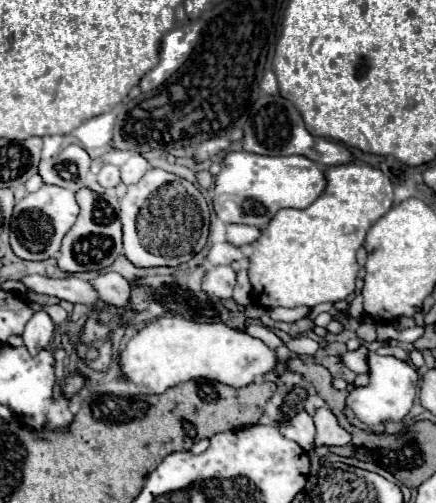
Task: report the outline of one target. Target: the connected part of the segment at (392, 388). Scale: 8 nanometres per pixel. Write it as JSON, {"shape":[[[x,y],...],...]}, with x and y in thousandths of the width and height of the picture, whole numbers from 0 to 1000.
{"shape":[[[846,702],[846,765],[833,773],[810,773],[796,789],[796,809],[810,813],[819,833],[828,833],[842,845],[878,841],[878,837],[920,837],[952,793],[952,781],[961,773],[961,746],[956,734],[920,718],[911,710],[874,710],[865,702]]]}

